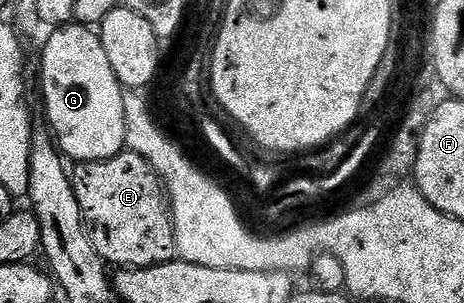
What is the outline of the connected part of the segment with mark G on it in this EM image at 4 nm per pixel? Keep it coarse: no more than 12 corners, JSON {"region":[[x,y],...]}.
{"region":[[55,28],[42,101],[71,162],[126,149],[124,87],[93,28]]}

